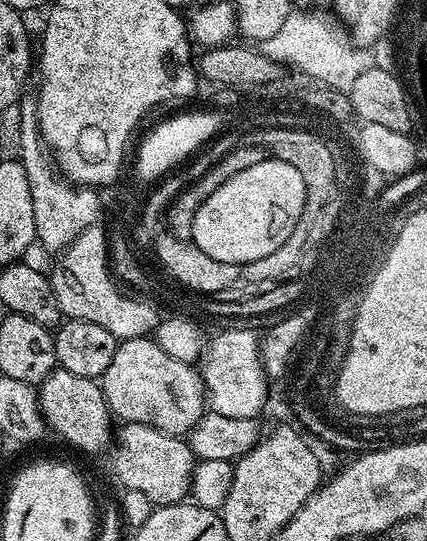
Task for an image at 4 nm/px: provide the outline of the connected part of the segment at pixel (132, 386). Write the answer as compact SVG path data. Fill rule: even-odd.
M152 337L117 342L110 369L98 382L109 411L124 423L150 425L167 435L184 437L206 414L206 392L199 370L191 363L174 361Z

